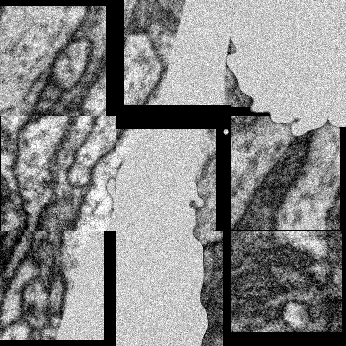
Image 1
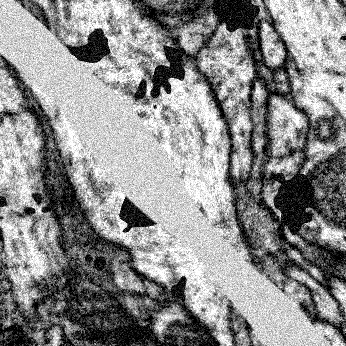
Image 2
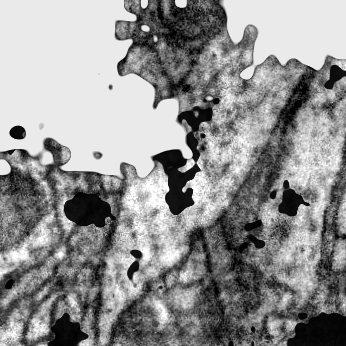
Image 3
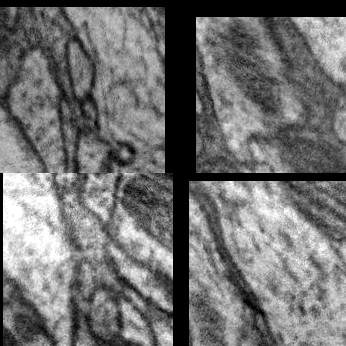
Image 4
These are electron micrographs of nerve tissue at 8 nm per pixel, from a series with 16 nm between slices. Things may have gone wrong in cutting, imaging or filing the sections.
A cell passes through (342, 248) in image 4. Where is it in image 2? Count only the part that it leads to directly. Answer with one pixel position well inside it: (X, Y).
(195, 34)

